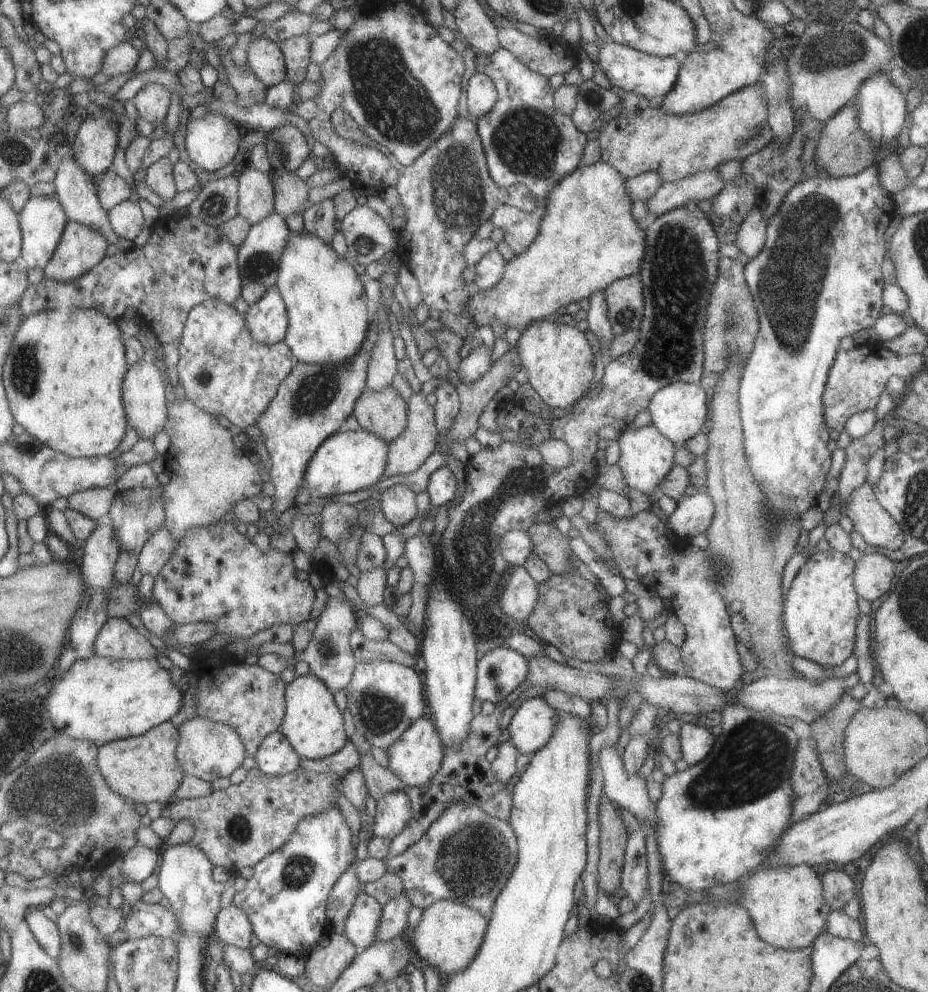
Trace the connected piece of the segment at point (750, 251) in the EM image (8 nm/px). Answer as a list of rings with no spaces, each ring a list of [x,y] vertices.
[[[755,206],[751,207],[738,226],[735,246],[750,259],[763,248],[766,239],[766,218]]]

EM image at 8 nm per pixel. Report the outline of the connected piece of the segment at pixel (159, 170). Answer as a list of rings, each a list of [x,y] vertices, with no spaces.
[[[163,157],[147,168],[144,182],[164,200],[173,200],[180,191],[175,180],[173,162],[168,157]]]

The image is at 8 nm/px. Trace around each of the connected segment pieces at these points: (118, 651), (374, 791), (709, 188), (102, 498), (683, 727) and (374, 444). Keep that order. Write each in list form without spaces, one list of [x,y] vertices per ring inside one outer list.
[[[110,617],[104,625],[94,649],[99,656],[130,661],[156,659],[160,651],[127,620],[117,617]]]
[[[356,730],[350,741],[355,745],[360,756],[359,768],[364,776],[368,794],[374,799],[380,799],[388,790],[401,790],[404,784],[389,769],[379,766],[370,753],[372,747],[364,736]]]
[[[715,169],[697,171],[675,182],[662,182],[645,201],[647,216],[653,219],[657,215],[688,203],[691,199],[697,202],[704,199],[711,200],[723,188],[723,185]]]
[[[111,486],[87,489],[68,497],[70,508],[92,518],[98,523],[109,517],[109,511],[117,497],[117,490]]]
[[[681,722],[677,732],[682,759],[692,765],[699,762],[710,750],[714,736],[709,729]]]
[[[338,430],[325,438],[316,448],[306,464],[305,488],[316,493],[317,497],[333,496],[333,494],[349,494],[371,486],[381,478],[386,463],[386,446],[377,435],[366,430]]]

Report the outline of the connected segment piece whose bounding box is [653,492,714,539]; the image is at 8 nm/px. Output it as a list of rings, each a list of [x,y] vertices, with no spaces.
[[[698,492],[691,497],[681,497],[670,515],[665,515],[659,508],[653,513],[665,520],[670,534],[680,539],[691,539],[707,530],[713,511],[710,496],[705,492]]]

